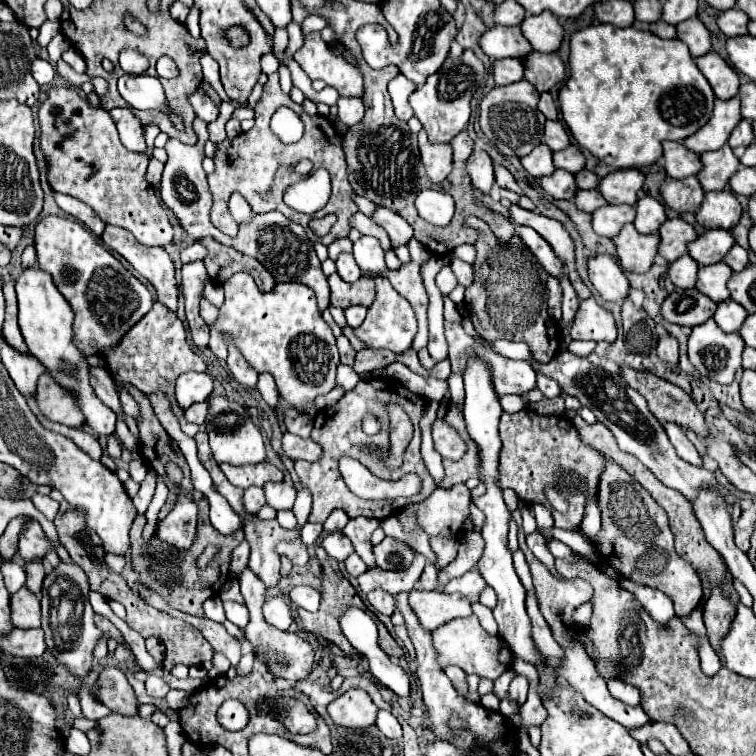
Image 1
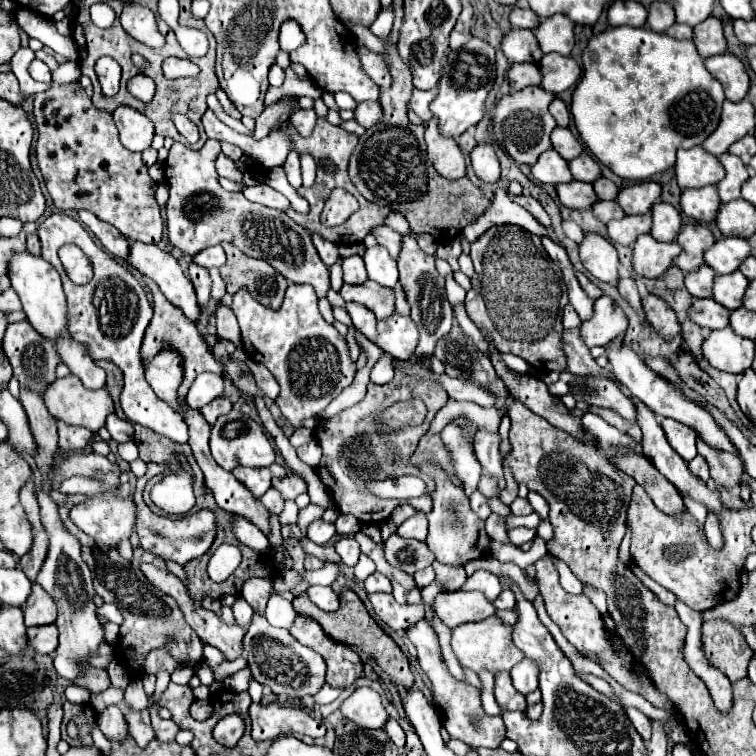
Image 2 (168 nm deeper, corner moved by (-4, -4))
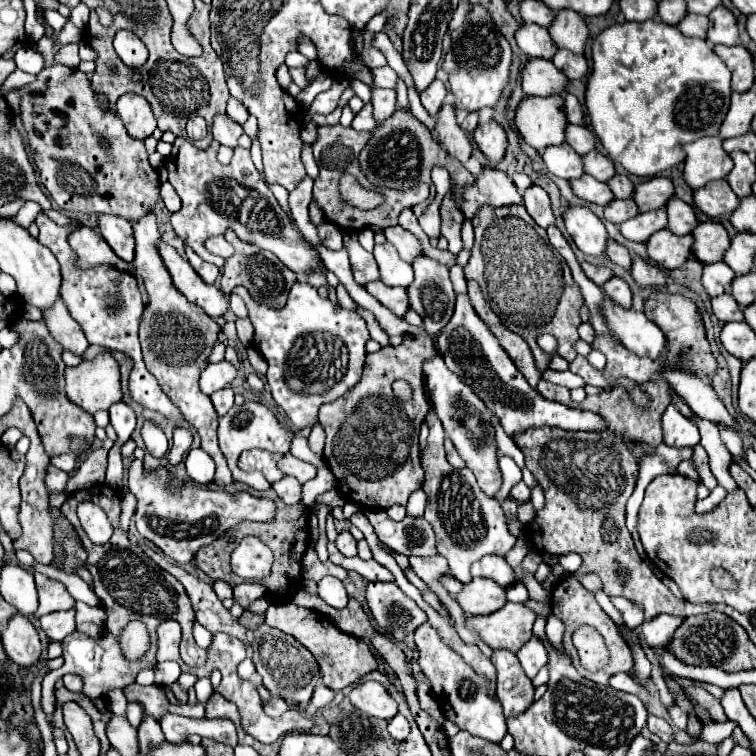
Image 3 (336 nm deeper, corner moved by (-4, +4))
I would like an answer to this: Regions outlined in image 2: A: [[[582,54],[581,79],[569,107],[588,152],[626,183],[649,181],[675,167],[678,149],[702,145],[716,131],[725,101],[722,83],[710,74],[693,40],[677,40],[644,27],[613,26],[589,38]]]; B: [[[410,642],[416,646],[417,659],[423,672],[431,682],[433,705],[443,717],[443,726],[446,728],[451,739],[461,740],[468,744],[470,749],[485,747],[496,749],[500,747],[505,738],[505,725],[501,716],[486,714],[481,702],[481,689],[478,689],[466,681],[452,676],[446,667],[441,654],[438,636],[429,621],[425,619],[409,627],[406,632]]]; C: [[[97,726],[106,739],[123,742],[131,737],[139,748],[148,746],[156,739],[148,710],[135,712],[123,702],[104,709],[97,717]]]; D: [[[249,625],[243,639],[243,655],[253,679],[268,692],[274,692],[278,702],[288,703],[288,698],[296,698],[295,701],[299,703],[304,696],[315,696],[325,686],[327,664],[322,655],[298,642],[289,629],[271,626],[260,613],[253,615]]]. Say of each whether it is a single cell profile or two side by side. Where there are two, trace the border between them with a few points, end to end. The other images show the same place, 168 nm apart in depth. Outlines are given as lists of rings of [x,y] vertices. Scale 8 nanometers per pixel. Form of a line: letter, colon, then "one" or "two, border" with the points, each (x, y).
A: one
B: one
C: two, border (119, 705), (118, 707), (125, 717), (130, 736)
D: one

